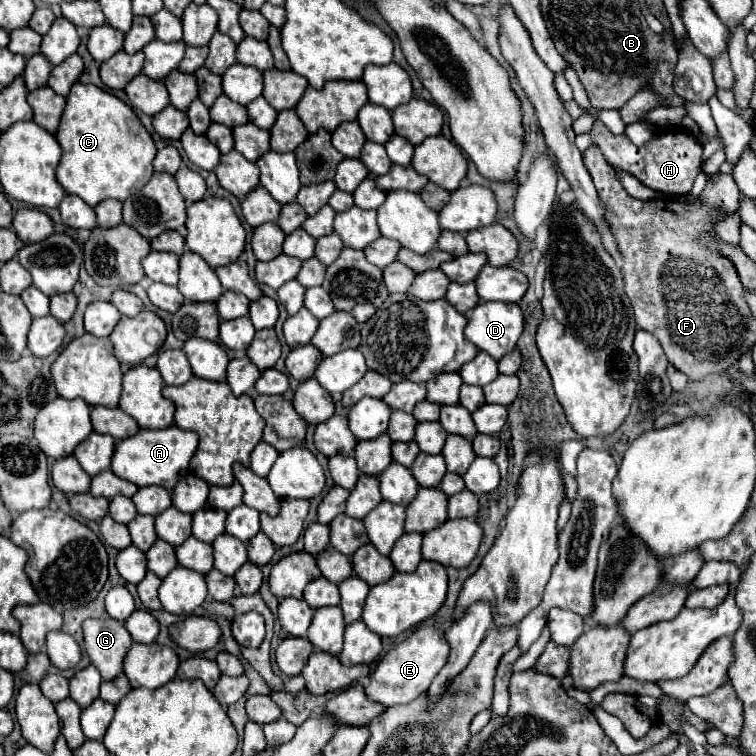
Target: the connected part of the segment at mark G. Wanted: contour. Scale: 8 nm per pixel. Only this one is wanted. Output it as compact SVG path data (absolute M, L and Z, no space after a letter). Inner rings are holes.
M113 618L85 620L83 634L85 652L89 654L91 664L101 672L101 678L115 678L123 670L123 658L133 644L123 622Z

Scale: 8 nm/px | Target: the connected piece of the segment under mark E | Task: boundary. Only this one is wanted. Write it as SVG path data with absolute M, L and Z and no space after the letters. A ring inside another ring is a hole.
M421 626L409 638L405 638L401 644L397 644L393 650L389 650L383 656L377 670L371 674L371 680L365 686L365 692L371 700L381 702L383 706L409 704L427 692L433 678L447 664L449 654L451 650L449 650L449 642L445 640L445 634L437 628Z

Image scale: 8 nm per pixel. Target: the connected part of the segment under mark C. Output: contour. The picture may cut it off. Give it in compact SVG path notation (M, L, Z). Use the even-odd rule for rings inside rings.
M73 84L55 136L63 148L55 176L67 194L83 198L89 206L97 206L107 198L123 202L141 190L153 174L157 150L151 134L131 106L93 84Z

